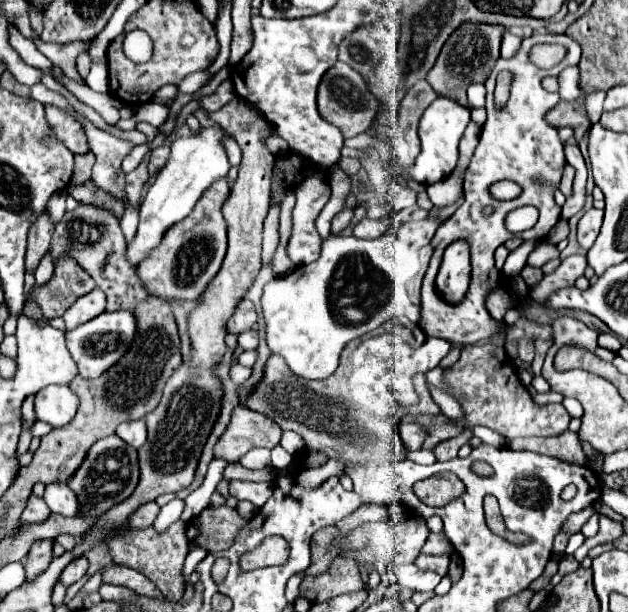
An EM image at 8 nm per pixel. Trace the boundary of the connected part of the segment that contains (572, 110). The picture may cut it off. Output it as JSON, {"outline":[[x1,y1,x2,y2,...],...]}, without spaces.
{"outline":[[565,102,565,104,559,104,555,106,549,114,547,114,547,120,553,124,553,126,571,126,575,130,575,140,579,142,591,128,591,122,589,122,589,116,587,116,587,110,583,108,583,102]]}

